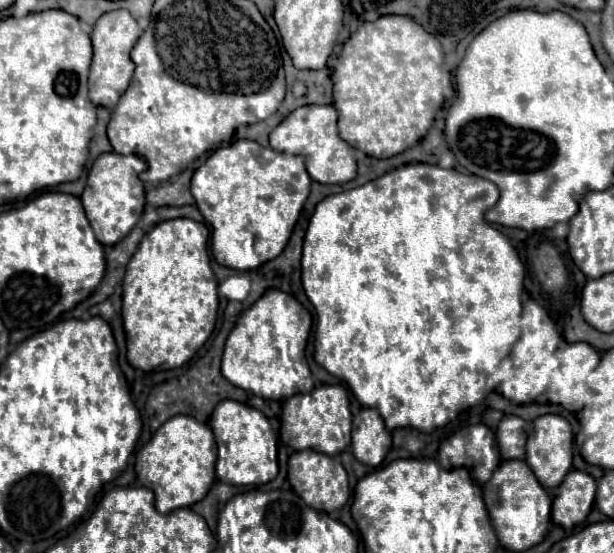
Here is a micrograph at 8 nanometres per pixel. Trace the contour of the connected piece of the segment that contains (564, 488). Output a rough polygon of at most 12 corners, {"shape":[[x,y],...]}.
{"shape":[[571,469],[555,491],[553,523],[583,523],[594,505],[597,483]]}

